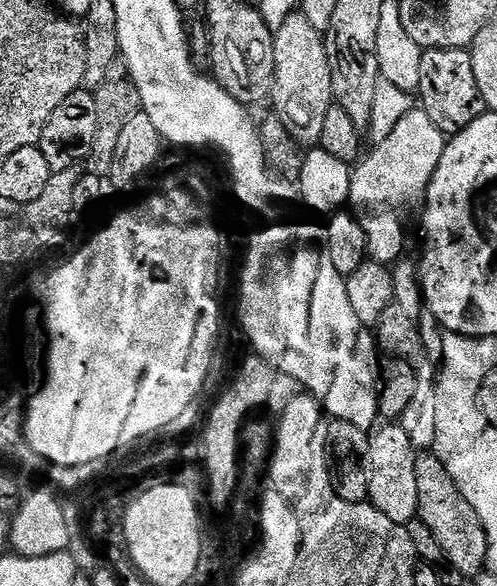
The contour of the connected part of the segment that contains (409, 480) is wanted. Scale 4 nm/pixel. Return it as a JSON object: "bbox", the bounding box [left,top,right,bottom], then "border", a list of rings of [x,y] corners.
{"bbox":[367,422,419,525],"border":[[[387,422],[382,426],[376,427],[369,436],[367,500],[377,510],[381,510],[381,514],[385,514],[385,518],[407,525],[410,520],[416,519],[419,515],[417,472],[415,470],[417,451],[413,443],[409,442],[409,437],[402,430],[399,422]]]}

